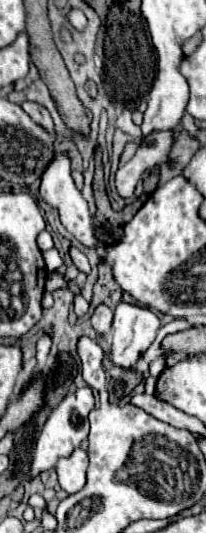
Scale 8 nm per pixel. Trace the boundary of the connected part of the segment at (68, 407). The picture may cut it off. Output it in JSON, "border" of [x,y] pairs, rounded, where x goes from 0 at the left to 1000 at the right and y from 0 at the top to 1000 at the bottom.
{"border":[[[432,724],[374,728],[364,735],[345,735],[335,743],[316,743],[286,754],[286,762],[228,784],[228,792],[199,807],[199,818],[180,822],[180,837],[170,837],[170,848],[160,848],[160,867],[150,867],[150,878],[141,878],[141,897],[170,897],[170,893],[248,882],[296,856],[335,856],[335,852],[354,852],[354,844],[374,844],[393,837],[393,829],[432,814],[422,780],[451,769],[451,762],[461,762],[461,747],[451,747],[451,732]]]}

